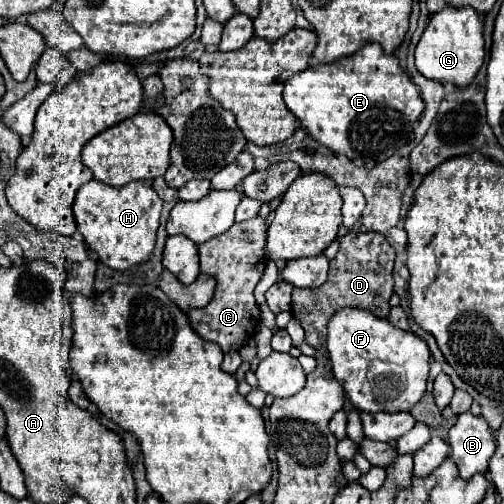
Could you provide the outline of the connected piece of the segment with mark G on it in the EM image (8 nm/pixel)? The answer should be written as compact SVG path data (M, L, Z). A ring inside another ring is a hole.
M451 7L437 11L431 15L427 29L423 31L417 47L415 47L415 65L417 69L435 81L451 81L457 87L465 87L473 81L479 67L485 59L485 39L483 39L483 23L479 13L473 7Z

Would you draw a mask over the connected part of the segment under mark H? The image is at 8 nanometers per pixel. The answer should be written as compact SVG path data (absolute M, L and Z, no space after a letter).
M91 179L77 191L73 215L79 233L83 235L89 249L99 255L99 261L111 269L123 271L149 259L155 247L161 207L161 197L143 181L131 181L123 187L109 187L97 179Z

